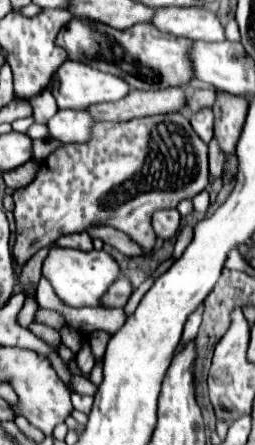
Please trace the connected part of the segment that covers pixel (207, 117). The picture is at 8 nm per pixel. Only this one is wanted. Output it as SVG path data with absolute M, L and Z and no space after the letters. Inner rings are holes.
M201 108L191 116L191 124L195 132L201 136L201 140L209 142L213 138L213 112L211 108Z

